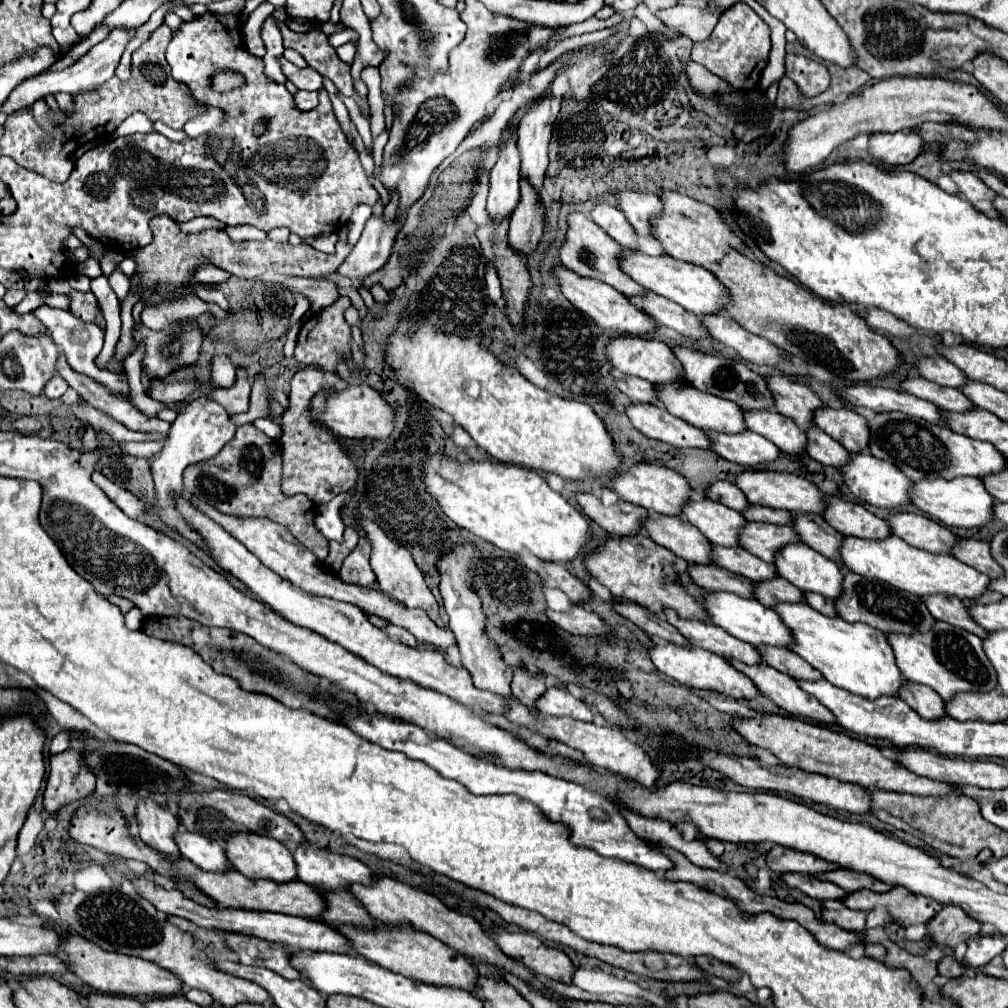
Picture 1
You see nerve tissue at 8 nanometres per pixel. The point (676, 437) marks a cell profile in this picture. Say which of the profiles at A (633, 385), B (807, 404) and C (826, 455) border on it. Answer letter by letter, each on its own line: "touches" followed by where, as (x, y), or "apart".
A: touches (646, 402)
B: apart
C: apart

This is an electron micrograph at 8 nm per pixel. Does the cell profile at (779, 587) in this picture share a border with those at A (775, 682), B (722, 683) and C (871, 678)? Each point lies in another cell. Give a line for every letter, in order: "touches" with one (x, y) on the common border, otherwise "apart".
A: apart
B: apart
C: touches (787, 601)

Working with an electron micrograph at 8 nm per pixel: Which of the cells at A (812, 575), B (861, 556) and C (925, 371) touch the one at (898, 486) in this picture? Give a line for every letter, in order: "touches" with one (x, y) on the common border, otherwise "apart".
A: apart
B: apart
C: apart

